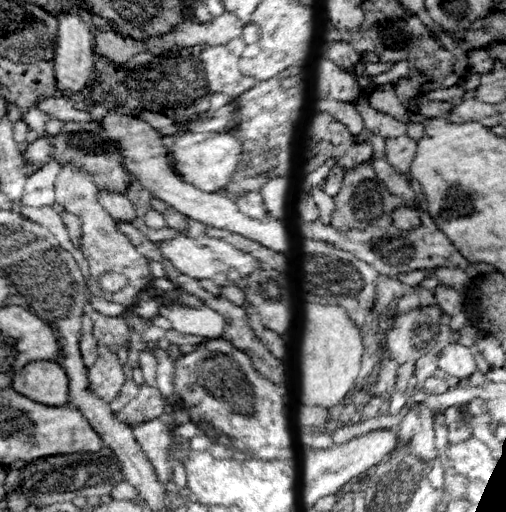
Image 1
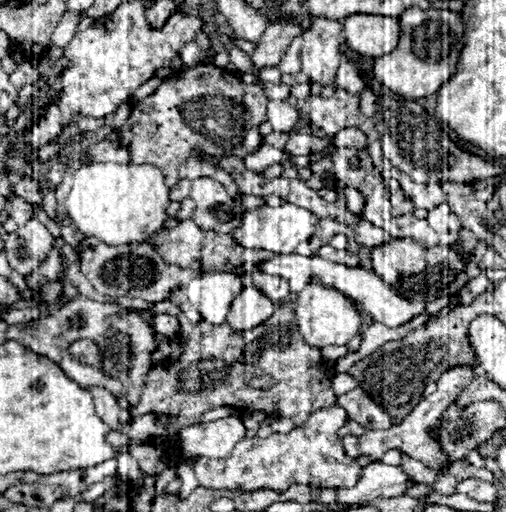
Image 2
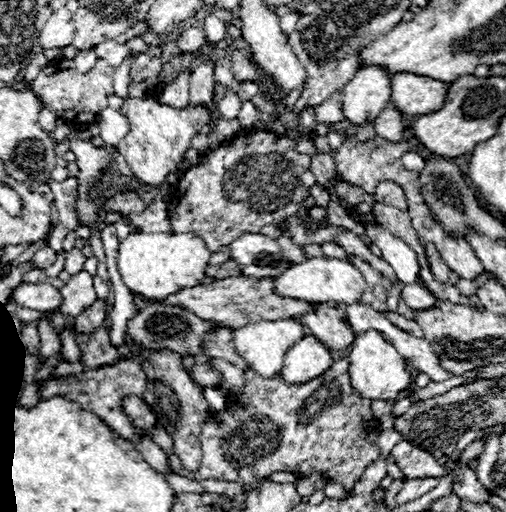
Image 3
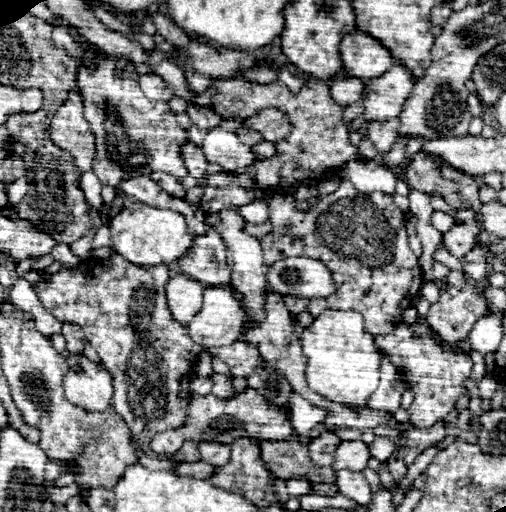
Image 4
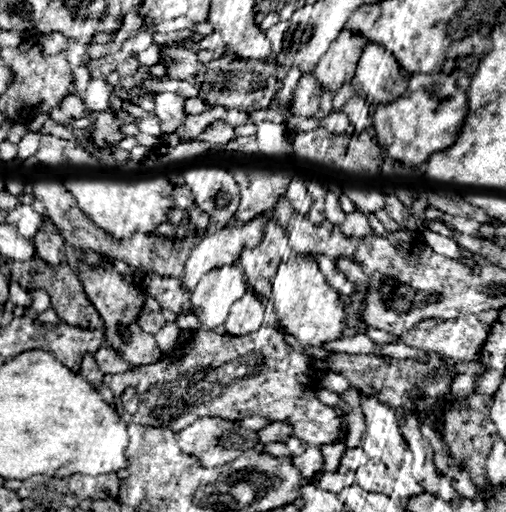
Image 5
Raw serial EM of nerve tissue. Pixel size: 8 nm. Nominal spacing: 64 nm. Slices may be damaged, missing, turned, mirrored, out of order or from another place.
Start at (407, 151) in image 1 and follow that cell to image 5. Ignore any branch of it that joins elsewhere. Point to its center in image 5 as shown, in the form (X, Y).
(94, 377)

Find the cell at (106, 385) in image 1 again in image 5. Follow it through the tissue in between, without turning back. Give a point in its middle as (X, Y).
(338, 66)

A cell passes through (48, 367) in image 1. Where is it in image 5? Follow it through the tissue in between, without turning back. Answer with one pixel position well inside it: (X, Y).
(377, 76)

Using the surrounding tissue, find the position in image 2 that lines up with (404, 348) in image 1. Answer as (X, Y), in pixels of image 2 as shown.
(30, 235)

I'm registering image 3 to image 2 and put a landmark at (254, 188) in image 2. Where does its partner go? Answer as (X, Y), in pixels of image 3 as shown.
(302, 237)

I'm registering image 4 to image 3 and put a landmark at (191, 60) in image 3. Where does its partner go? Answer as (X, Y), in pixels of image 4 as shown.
(495, 235)

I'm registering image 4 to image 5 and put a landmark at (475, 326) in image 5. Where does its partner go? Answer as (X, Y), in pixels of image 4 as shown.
(66, 111)

